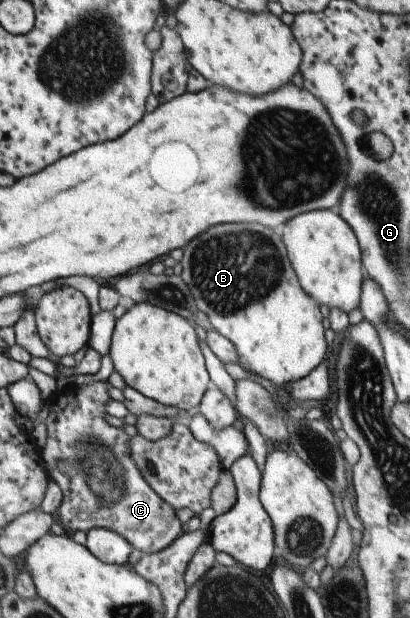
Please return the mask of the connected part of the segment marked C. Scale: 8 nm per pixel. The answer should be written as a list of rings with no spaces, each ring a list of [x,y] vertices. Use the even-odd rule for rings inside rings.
[[[107,379],[79,386],[66,384],[61,391],[55,390],[49,396],[52,411],[45,419],[47,438],[42,449],[42,457],[48,474],[58,483],[62,491],[58,516],[61,525],[67,531],[82,530],[88,533],[95,527],[103,527],[118,532],[143,554],[156,553],[171,547],[185,533],[186,526],[177,518],[176,508],[157,494],[137,466],[131,452],[132,438],[129,434],[122,428],[111,426],[105,420],[105,414],[108,414],[106,406],[113,400],[110,395],[111,387]]]

